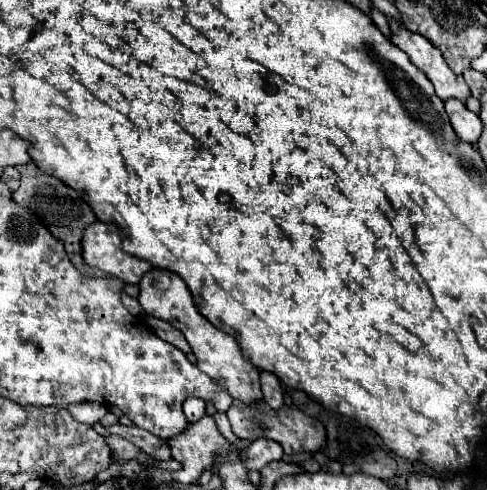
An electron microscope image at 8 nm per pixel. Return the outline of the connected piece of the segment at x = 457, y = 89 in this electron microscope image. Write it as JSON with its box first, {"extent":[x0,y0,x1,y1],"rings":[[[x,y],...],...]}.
{"extent":[389,18,471,102],"rings":[[[389,18],[389,26],[391,26],[391,42],[395,46],[399,46],[401,50],[405,50],[405,54],[409,56],[409,60],[425,72],[425,76],[433,82],[437,96],[445,102],[449,98],[457,98],[461,102],[467,102],[467,98],[471,96],[469,86],[465,84],[463,76],[453,74],[453,70],[445,64],[445,58],[441,56],[441,52],[421,34],[409,32],[405,26],[397,24],[393,18]]]}

